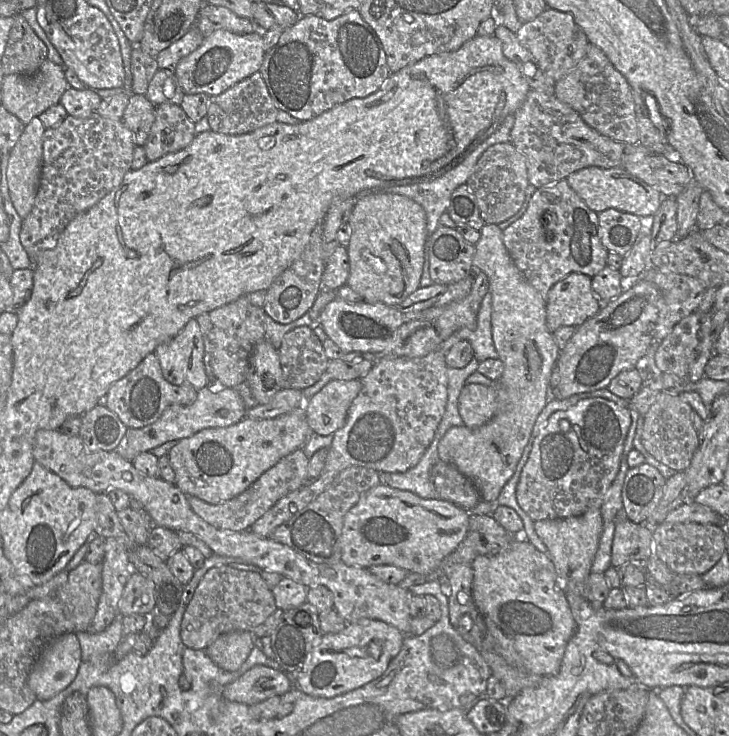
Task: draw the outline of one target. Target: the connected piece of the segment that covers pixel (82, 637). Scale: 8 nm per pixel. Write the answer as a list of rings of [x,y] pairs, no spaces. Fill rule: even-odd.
[[[117,616],[105,630],[99,633],[87,631],[75,633],[80,642],[82,661],[89,661],[93,657],[101,657],[104,654],[114,654],[124,636],[121,618]]]

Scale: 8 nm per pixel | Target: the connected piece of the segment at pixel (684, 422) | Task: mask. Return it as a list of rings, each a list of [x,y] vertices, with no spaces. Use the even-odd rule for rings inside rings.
[[[660,393],[643,418],[641,441],[646,451],[658,462],[674,469],[684,471],[690,465],[699,445],[699,433],[692,422],[692,407],[677,395]]]

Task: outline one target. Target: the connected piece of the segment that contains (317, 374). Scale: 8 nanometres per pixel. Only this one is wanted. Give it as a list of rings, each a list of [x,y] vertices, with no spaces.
[[[309,326],[286,333],[278,351],[283,371],[282,389],[303,390],[312,386],[327,370],[330,361],[322,342]]]

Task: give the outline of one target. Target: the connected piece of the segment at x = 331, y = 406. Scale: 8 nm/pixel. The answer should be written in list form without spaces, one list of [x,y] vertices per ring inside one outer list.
[[[332,379],[310,398],[303,409],[312,430],[320,435],[333,435],[340,429],[361,386],[360,379]]]

